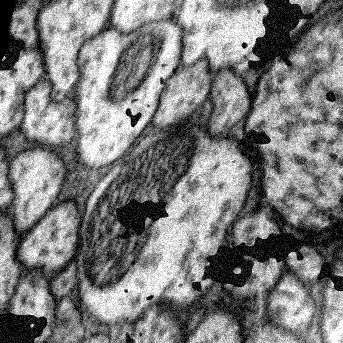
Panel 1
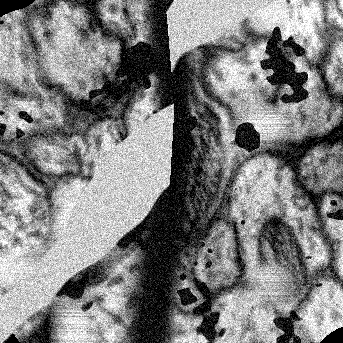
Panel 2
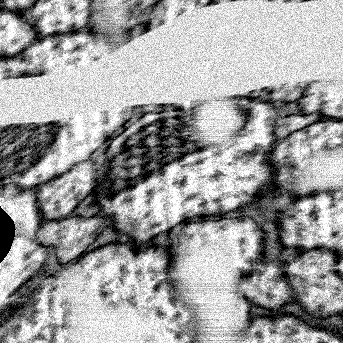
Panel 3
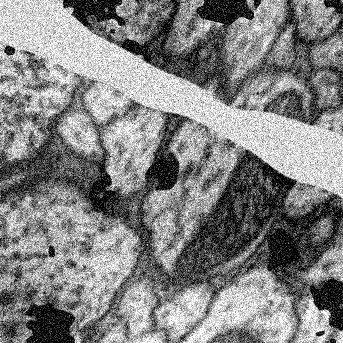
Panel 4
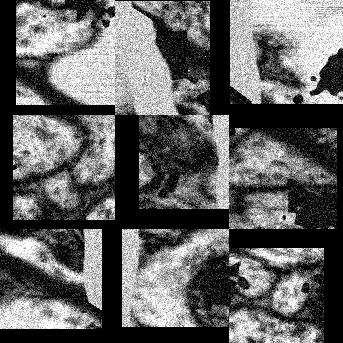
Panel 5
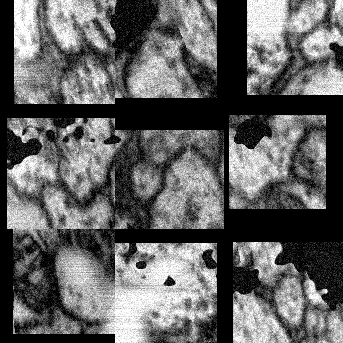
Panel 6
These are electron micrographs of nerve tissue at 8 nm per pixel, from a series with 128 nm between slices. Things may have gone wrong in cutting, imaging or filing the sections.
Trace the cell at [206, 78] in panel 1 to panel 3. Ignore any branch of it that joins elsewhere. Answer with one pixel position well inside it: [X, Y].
[57, 200]

